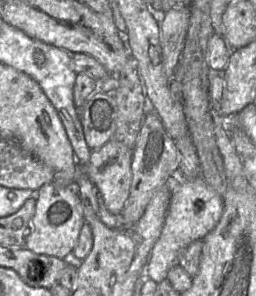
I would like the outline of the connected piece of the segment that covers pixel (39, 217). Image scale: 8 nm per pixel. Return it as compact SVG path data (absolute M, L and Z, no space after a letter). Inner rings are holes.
M54 182L45 184L37 193L35 213L25 248L35 254L70 260L84 222L80 198L74 188L59 186Z

